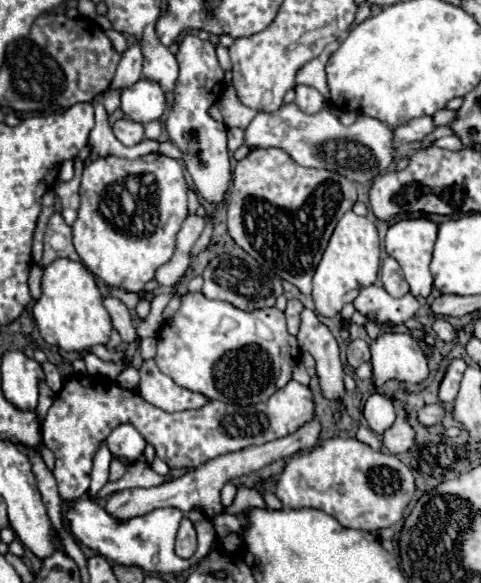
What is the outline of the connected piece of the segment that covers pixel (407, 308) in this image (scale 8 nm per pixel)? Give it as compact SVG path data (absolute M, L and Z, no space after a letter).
M370 285L360 291L360 295L354 299L356 311L360 311L364 317L374 319L378 323L404 323L420 309L418 299L412 293L406 293L404 297L396 299L386 293L380 285Z

